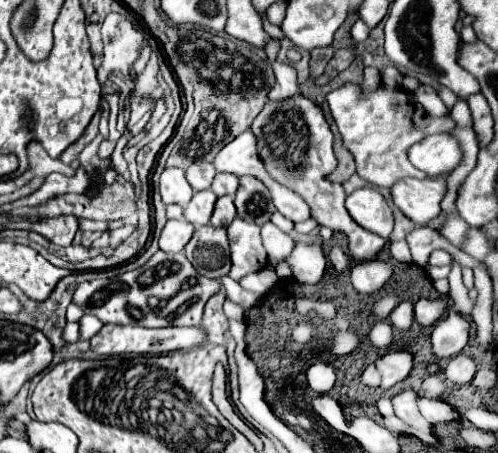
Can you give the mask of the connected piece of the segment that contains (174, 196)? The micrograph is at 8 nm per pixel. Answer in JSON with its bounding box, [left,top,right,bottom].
[159,167,193,207]

